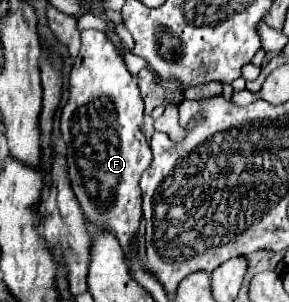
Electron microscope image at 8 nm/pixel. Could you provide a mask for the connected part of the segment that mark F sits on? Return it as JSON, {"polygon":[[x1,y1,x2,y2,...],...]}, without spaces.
{"polygon":[[82,30,80,36,82,48,70,72,68,102,60,116,60,132,68,148,70,182,88,220,94,226,110,228,128,252,128,242,136,238,142,216,138,182,152,162,152,152,140,132,144,102,110,36,102,30]]}

